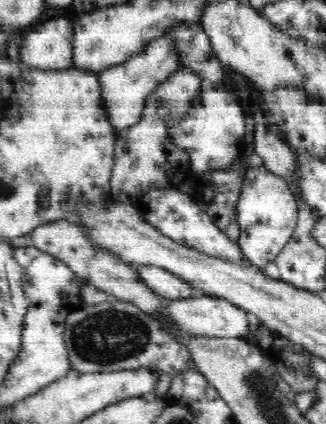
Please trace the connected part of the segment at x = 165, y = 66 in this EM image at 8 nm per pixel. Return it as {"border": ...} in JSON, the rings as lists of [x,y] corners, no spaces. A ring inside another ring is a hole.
{"border":[[[163,35],[140,53],[135,53],[126,63],[98,74],[103,110],[106,111],[106,119],[116,134],[134,126],[141,119],[147,96],[175,71],[179,71],[179,56],[176,55],[174,45],[171,36]]]}

